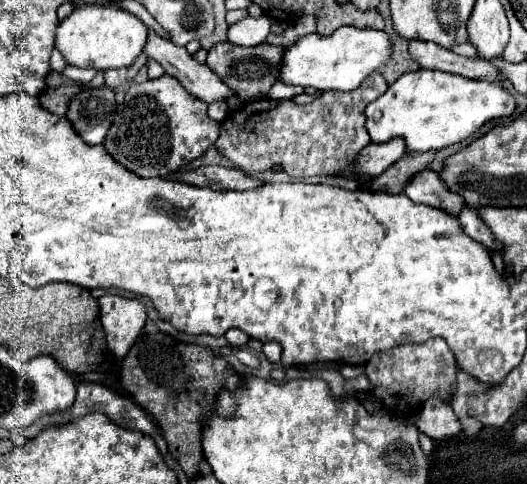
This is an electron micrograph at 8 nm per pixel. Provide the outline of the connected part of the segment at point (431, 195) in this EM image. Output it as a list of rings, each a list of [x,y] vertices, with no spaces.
[[[422,171],[418,173],[404,191],[414,203],[420,205],[430,205],[430,207],[438,207],[442,211],[448,211],[448,215],[452,217],[460,217],[462,207],[466,205],[462,195],[456,195],[454,191],[448,191],[446,183],[442,185],[440,173],[436,171]]]

